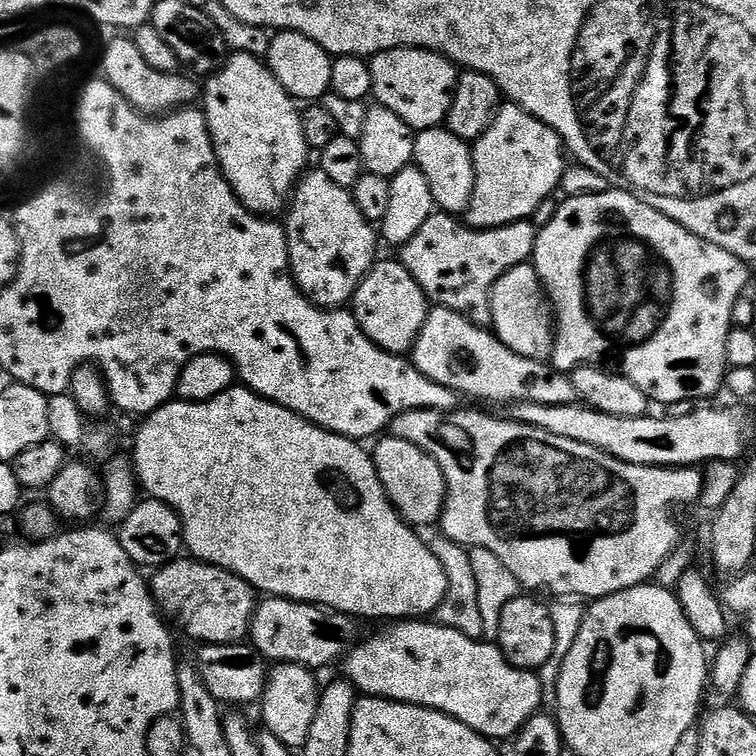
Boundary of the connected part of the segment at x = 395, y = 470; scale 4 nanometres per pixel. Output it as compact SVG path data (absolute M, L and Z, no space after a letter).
M391 434L377 439L375 444L376 448L371 449L372 460L376 463L378 478L386 490L388 501L403 520L417 529L424 530L427 524L435 525L444 512L444 499L448 496L448 487L438 462L418 446Z

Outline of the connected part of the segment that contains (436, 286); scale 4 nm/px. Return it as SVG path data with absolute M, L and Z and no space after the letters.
M436 210L433 211L430 218L426 218L426 222L422 222L422 230L418 230L418 234L414 234L414 238L410 238L410 242L402 245L399 249L398 259L406 266L406 270L410 270L410 274L416 279L418 286L422 286L422 290L433 305L454 310L465 316L471 324L491 329L494 286L498 282L498 278L502 278L502 274L506 274L506 270L519 264L527 264L533 259L537 231L538 229L531 219L519 220L501 228L469 228L463 219Z

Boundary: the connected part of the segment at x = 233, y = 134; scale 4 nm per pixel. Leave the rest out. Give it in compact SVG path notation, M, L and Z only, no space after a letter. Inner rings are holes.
M241 52L229 55L224 65L203 81L202 111L208 119L208 129L220 170L228 179L236 197L244 203L248 211L258 216L272 218L277 215L275 212L283 213L301 176L309 167L310 149L302 135L301 109L297 101L280 85L278 78L274 78L267 63L259 56Z

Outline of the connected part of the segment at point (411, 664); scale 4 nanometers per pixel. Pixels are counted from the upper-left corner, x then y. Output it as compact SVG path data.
M424 618L392 622L385 628L388 628L385 632L380 632L369 640L361 639L343 657L343 675L349 684L355 686L357 693L377 696L383 700L397 700L403 704L417 704L441 712L470 726L470 730L493 742L511 740L531 716L541 711L544 688L536 677L539 675L535 671L513 666L495 643L466 638L466 634L458 634L458 630L450 630Z

